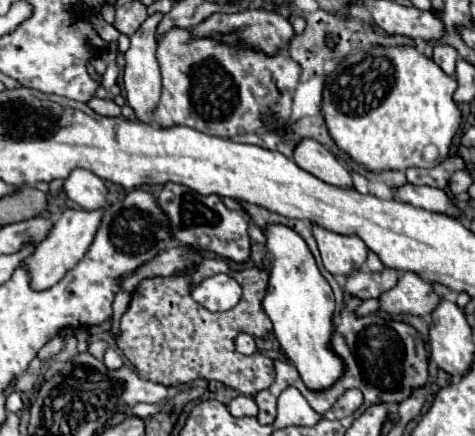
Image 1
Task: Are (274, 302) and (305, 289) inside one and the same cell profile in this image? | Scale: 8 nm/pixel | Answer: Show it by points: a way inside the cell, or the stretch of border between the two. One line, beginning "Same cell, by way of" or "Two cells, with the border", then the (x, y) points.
Same cell, by way of (289, 297)

